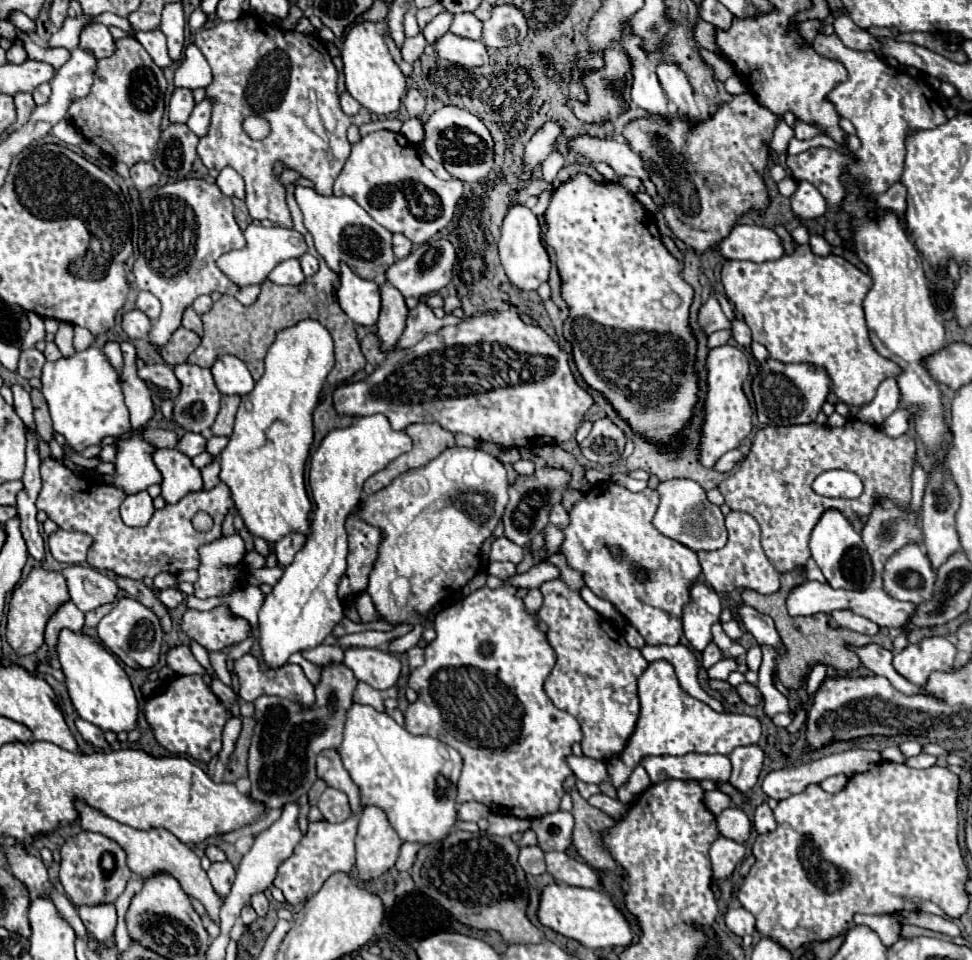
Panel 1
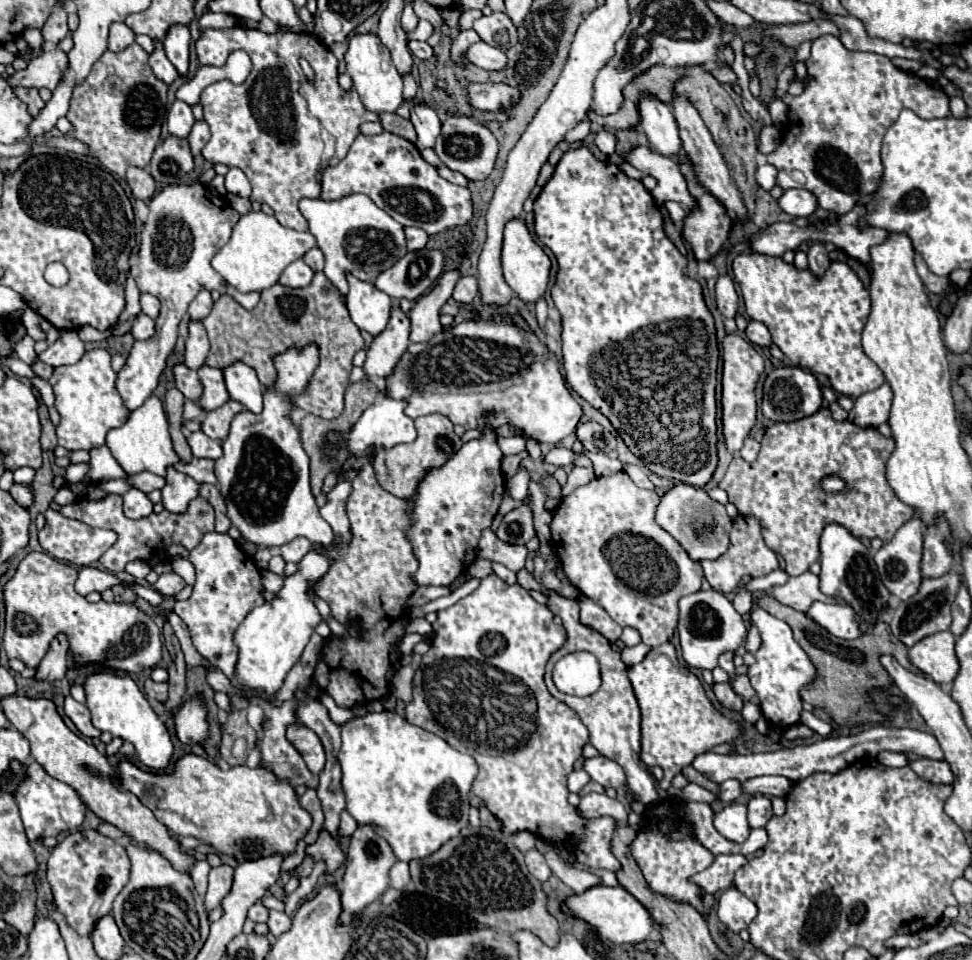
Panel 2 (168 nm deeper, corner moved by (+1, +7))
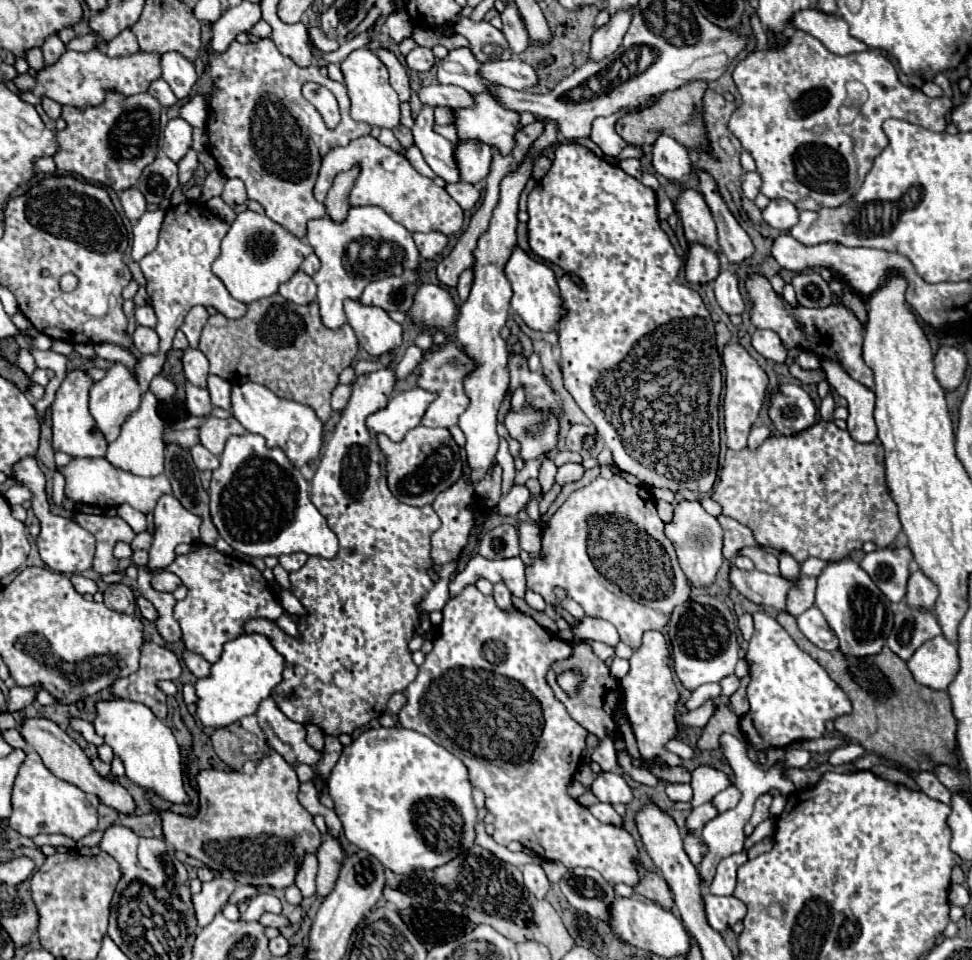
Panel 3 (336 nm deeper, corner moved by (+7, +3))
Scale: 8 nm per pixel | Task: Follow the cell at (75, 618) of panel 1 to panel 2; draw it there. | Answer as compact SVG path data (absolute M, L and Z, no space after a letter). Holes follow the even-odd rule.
M58 633L58 637L54 637L54 641L50 643L50 649L44 655L42 663L38 665L36 677L46 679L46 681L62 679L68 669L66 649L68 649L68 637L66 637L66 633Z

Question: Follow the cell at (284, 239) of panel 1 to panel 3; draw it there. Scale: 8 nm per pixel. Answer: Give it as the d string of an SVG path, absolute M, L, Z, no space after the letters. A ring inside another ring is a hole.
M244 211L238 213L230 231L222 239L220 255L212 263L212 271L224 281L226 289L240 303L252 303L264 297L272 297L278 293L278 287L286 283L298 269L300 263L312 253L312 247L304 241L288 233L282 225L274 223L270 217ZM252 245L260 245L264 251L254 253Z

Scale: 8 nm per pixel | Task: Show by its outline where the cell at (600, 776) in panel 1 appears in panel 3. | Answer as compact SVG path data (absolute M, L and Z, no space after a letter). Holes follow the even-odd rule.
M600 773L592 783L592 793L598 797L598 801L610 805L628 805L634 799L630 785L620 773Z

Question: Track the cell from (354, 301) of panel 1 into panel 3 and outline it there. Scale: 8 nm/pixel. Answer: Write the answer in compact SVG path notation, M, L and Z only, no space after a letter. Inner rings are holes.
M344 301L344 313L354 329L358 343L372 355L380 357L402 345L402 327L380 307L366 307L358 301Z

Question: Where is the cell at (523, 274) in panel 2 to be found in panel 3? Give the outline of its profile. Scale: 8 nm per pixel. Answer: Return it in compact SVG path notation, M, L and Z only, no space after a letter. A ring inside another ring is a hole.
M516 247L512 251L512 257L506 263L506 277L512 283L512 293L514 293L510 299L510 305L522 317L522 321L534 331L556 331L556 325L566 315L566 307L560 297L560 289L558 289L554 271L534 261L520 247Z

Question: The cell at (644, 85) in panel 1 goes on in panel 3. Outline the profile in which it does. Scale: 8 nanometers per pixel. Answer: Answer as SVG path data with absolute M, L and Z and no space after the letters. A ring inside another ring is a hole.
M658 137L652 145L652 165L656 173L672 183L682 183L692 173L688 149L672 137Z

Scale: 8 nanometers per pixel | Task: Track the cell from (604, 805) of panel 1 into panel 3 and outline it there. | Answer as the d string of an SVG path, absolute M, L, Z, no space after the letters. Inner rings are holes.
M596 803L596 805L588 807L588 809L590 809L590 813L592 813L598 821L602 821L602 823L610 823L610 825L620 825L620 823L622 823L622 817L614 811L612 805Z

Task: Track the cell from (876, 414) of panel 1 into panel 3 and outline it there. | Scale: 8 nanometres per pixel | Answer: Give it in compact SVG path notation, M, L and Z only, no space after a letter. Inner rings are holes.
M822 361L822 367L826 369L828 383L836 389L838 395L842 395L848 401L848 433L858 443L872 443L876 439L876 423L874 423L874 393L860 385L858 381L852 381L836 361Z

